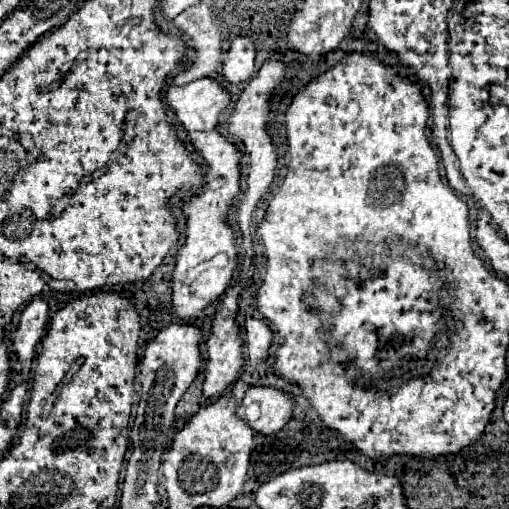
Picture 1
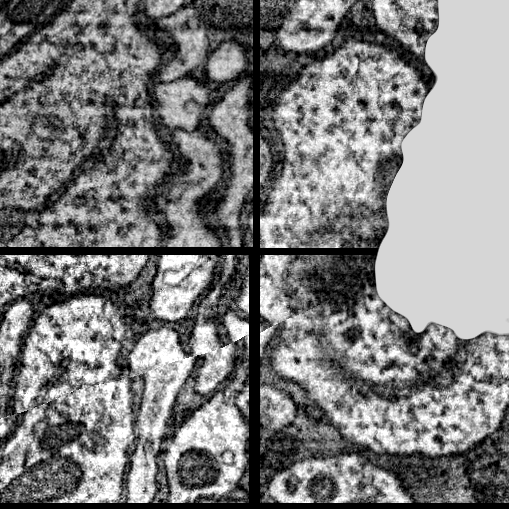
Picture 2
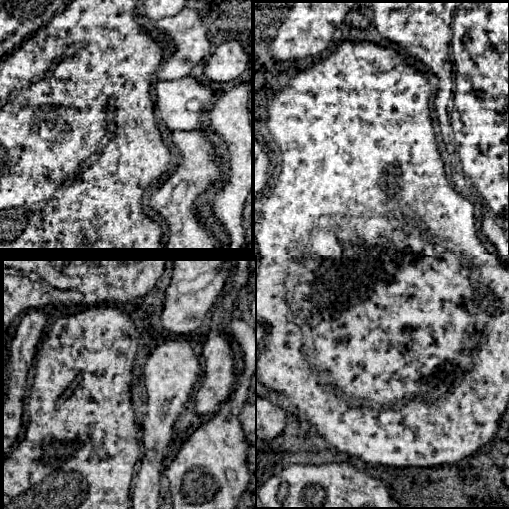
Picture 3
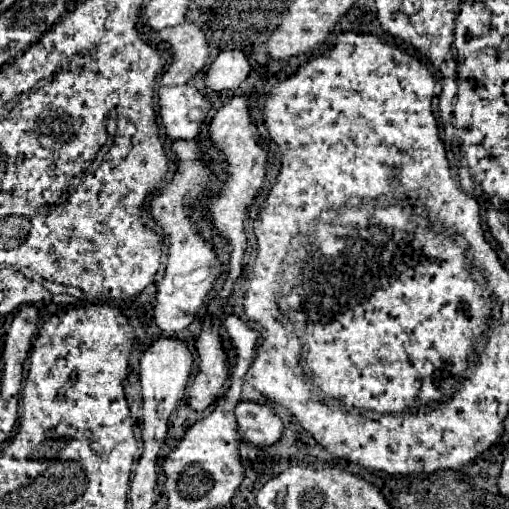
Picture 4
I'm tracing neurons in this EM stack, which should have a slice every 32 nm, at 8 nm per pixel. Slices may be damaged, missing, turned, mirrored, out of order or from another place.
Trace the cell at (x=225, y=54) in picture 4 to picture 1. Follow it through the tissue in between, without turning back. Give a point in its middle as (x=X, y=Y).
(x=240, y=67)

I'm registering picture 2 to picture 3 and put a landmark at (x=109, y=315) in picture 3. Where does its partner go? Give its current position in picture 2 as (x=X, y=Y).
(x=93, y=306)

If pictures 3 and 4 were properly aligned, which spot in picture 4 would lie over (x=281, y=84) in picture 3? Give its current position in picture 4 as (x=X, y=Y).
(x=283, y=82)

